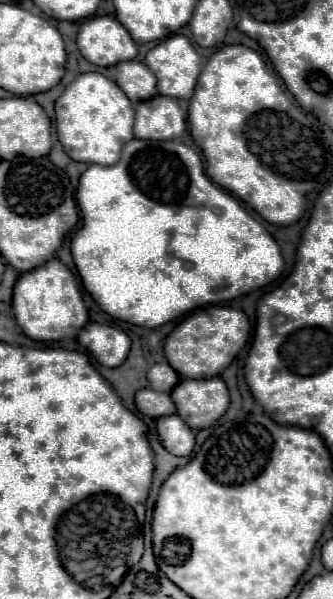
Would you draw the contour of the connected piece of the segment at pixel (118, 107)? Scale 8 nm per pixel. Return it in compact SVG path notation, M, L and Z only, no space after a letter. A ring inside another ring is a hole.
M81 73L55 101L57 135L73 161L115 165L119 161L123 145L133 139L129 127L133 127L133 105L127 95L115 85L115 81L101 73Z

